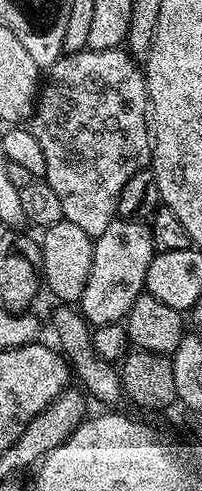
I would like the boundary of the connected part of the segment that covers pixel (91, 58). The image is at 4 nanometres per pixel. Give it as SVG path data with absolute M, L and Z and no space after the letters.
M122 47L109 50L87 48L59 56L46 69L29 127L45 153L45 181L61 201L63 219L73 222L93 238L105 234L109 222L117 219L125 182L151 163L147 77L144 69Z

